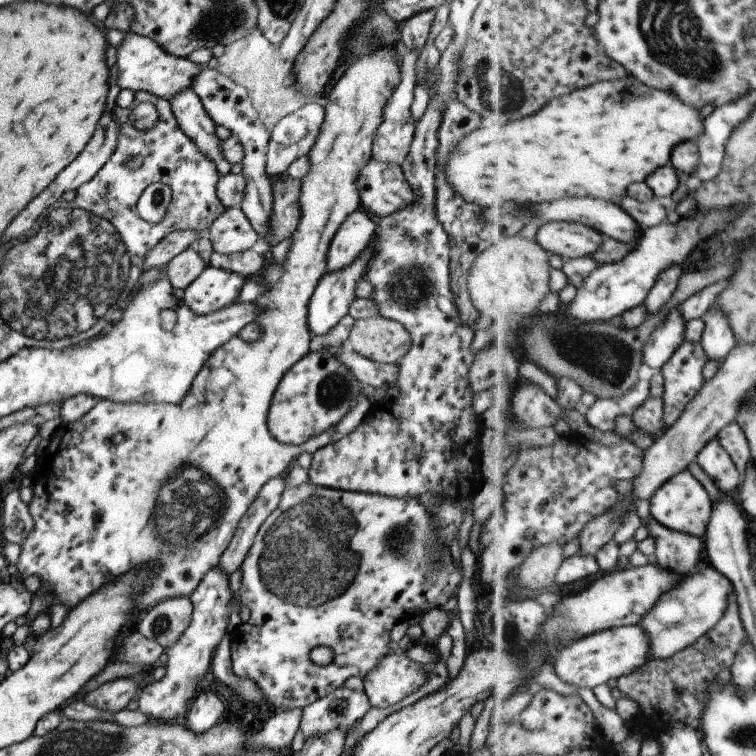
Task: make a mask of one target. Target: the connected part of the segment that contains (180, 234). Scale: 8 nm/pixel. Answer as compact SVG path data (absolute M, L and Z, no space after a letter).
M175 231L160 240L146 255L143 261L143 272L151 269L166 268L167 265L187 247L197 243L204 235L200 231Z

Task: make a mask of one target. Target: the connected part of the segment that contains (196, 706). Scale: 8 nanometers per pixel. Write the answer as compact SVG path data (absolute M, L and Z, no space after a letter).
M201 691L196 694L194 703L188 712L188 718L183 722L187 728L203 736L210 728L213 728L224 714L224 704L212 692Z

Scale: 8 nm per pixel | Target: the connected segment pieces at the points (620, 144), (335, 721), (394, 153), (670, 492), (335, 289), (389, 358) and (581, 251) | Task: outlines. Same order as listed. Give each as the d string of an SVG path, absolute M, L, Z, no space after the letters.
M632 77L613 82L605 81L595 86L553 99L542 111L526 119L518 121L512 120L510 123L490 123L487 121L478 129L466 134L462 140L458 142L458 146L453 148L449 153L446 166L443 166L443 170L444 174L446 174L446 180L448 180L450 186L452 186L452 190L456 190L456 194L462 196L466 202L478 204L478 206L496 206L496 204L502 204L502 206L504 206L504 204L510 202L510 200L516 200L516 202L522 202L522 204L524 204L524 202L550 203L566 199L568 196L593 197L620 204L623 199L629 197L629 189L633 187L635 183L647 183L650 176L653 176L663 167L672 164L672 156L676 146L691 139L698 140L698 138L701 138L701 136L705 134L705 120L706 118L702 118L702 114L700 114L700 109L696 109L693 105L685 104L684 101L679 100L676 94L664 92L664 90L658 88L651 88Z
M339 687L331 694L316 700L313 704L301 710L299 730L304 735L305 739L321 736L326 732L333 732L336 730L342 730L348 733L349 730L358 726L364 716L366 716L369 708L368 706L369 699L366 697L364 690Z
M408 60L404 64L404 76L402 76L402 80L400 80L397 87L393 89L392 95L386 102L382 123L377 127L377 131L374 134L371 156L378 163L391 163L400 166L404 163L410 144L414 141L417 124L411 112L416 80L417 72L414 72L414 62Z
M688 469L664 484L651 501L652 516L663 526L698 537L707 536L715 508L706 486Z
M371 244L366 251L360 256L360 260L350 263L343 270L325 274L318 282L318 288L314 290L314 296L310 300L308 308L307 326L311 333L311 338L315 336L325 336L334 328L340 320L348 313L350 304L356 299L354 290L358 280L363 279L367 262L371 258Z
M377 315L356 320L348 342L363 358L396 365L408 352L411 339L402 324Z
M557 221L542 226L536 240L550 254L569 260L592 257L606 237L589 225Z

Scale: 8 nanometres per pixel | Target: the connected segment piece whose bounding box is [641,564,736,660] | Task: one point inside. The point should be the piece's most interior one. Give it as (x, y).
(699, 603)

